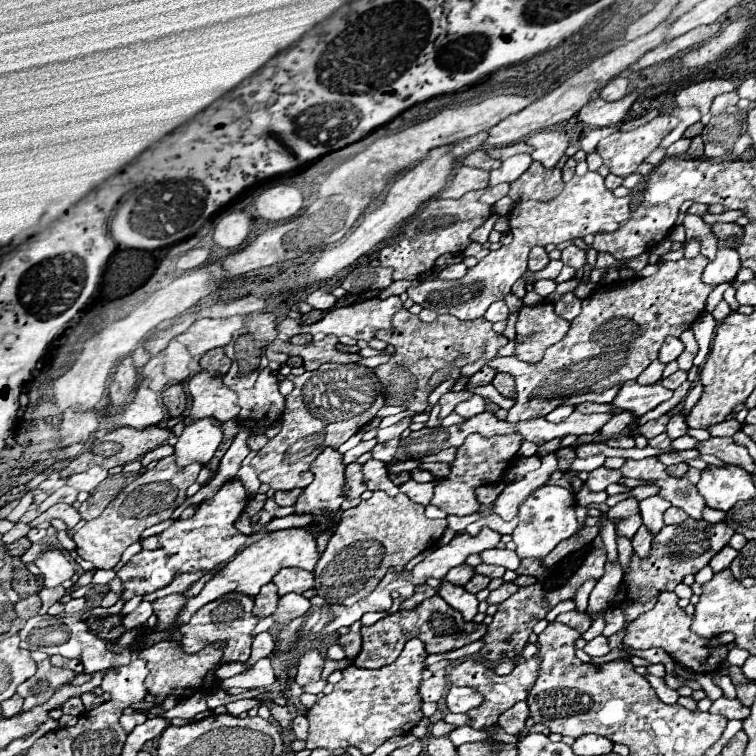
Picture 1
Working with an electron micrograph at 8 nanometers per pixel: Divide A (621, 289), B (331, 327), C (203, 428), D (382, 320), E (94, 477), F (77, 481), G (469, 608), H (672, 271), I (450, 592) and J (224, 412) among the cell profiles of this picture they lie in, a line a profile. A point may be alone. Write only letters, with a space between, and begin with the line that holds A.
A H
B D
C
E F
G I
J

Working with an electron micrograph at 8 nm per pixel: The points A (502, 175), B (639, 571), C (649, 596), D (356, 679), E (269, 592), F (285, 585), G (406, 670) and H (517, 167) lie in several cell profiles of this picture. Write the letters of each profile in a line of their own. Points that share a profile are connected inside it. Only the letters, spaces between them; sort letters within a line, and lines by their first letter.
A H
B C
D G
E
F

